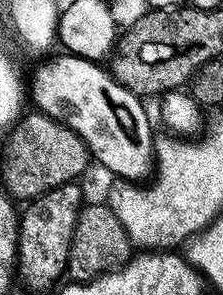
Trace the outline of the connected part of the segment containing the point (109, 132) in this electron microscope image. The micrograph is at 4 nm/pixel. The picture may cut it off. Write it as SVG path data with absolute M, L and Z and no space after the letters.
M61 53L60 56L43 64L29 83L29 93L42 114L57 120L75 133L89 148L94 162L105 167L116 178L126 182L142 182L148 180L154 168L155 133L151 131L151 121L142 103L142 98L125 89L110 72L96 60L81 58L79 55Z

